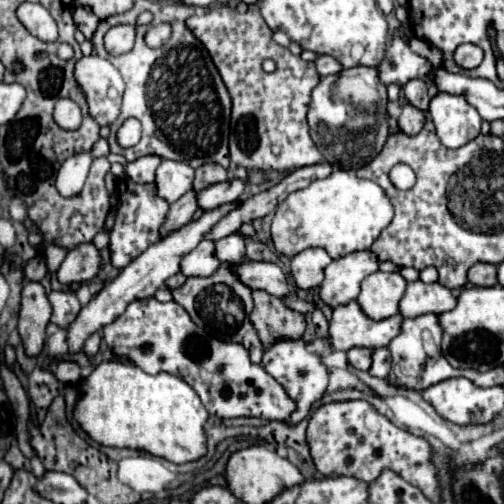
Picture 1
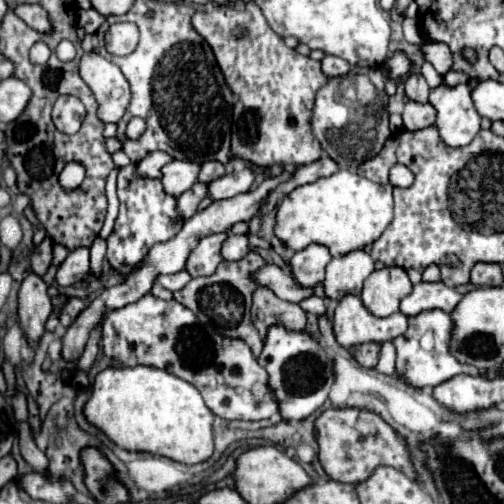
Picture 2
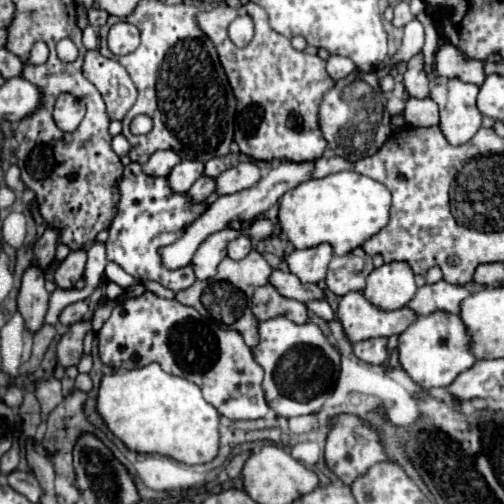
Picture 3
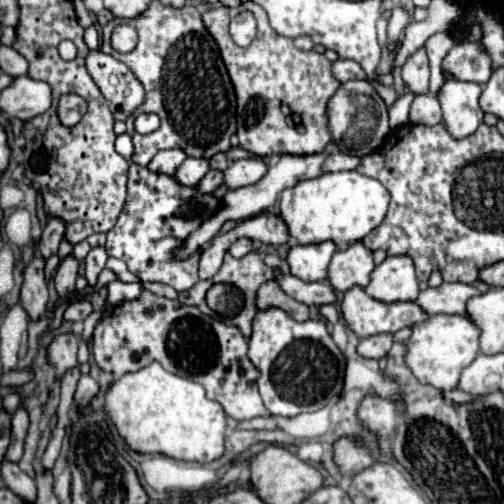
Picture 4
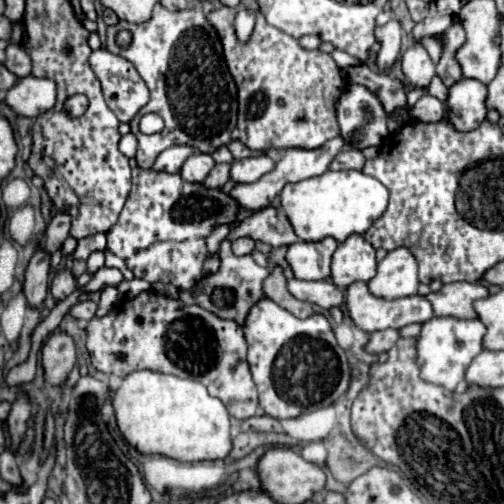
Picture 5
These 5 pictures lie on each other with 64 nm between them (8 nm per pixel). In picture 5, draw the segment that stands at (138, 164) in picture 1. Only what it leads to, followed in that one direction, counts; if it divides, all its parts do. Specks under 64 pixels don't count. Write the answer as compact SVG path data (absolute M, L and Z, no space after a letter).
M180 144L180 146L172 146L168 150L164 150L156 164L154 164L154 170L164 170L164 172L180 172L184 160L188 156L192 156L196 152L196 148L188 146L188 144Z

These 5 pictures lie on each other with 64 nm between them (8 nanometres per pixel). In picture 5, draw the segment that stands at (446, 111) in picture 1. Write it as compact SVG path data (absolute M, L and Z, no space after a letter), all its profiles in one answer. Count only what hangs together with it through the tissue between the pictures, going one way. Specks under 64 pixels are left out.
M464 78L456 82L450 88L450 96L448 96L448 114L452 126L460 132L470 132L478 128L488 114L486 96L488 96L488 88L478 80Z

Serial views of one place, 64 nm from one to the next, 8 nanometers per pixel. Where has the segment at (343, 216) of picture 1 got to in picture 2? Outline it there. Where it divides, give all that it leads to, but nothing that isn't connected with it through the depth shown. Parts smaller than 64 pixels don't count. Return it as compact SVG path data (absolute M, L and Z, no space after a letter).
M340 170L314 184L294 188L278 204L276 236L292 250L304 250L310 244L324 244L332 256L346 256L376 240L392 222L392 186L382 186L360 174Z

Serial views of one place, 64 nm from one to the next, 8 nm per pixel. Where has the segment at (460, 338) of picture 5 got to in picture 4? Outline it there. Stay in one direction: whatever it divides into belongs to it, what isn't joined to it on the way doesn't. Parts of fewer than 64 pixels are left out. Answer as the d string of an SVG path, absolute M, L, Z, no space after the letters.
M432 316L416 326L412 326L412 336L406 340L408 354L406 364L422 384L430 384L440 390L454 390L460 372L478 356L480 328L464 316Z

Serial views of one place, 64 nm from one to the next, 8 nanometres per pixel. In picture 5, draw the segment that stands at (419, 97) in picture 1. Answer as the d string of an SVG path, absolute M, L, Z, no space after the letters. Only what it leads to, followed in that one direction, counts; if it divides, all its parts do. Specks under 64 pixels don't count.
M420 44L410 46L402 54L402 72L406 76L406 82L414 88L426 88L436 74L432 58Z

